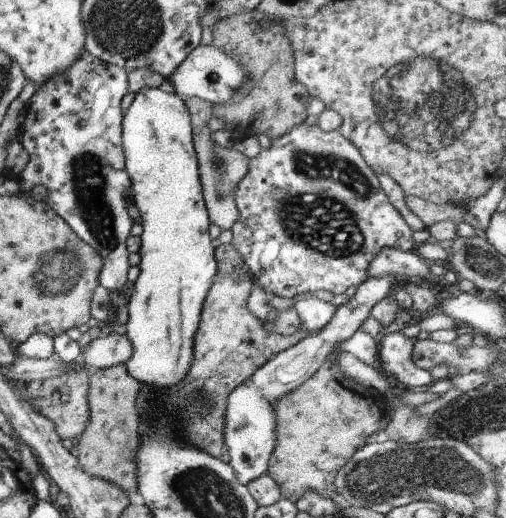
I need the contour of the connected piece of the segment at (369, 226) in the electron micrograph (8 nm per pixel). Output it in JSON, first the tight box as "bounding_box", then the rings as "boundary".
{"bounding_box":[230,123,414,299],"boundary":[[[302,123],[293,127],[287,134],[270,140],[270,142],[268,149],[260,150],[255,157],[249,159],[245,176],[238,181],[237,186],[233,189],[233,202],[236,206],[238,217],[230,229],[230,244],[241,255],[252,279],[255,280],[254,284],[258,284],[266,293],[273,293],[278,297],[284,297],[284,299],[295,298],[299,294],[317,294],[327,298],[333,297],[334,295],[342,294],[348,287],[359,286],[367,278],[367,269],[370,261],[374,259],[375,255],[378,255],[378,252],[383,247],[396,248],[403,252],[414,250],[411,229],[405,224],[398,211],[388,203],[375,173],[360,157],[358,150],[340,135],[337,128],[324,132],[316,124],[311,127],[305,127]]]}

